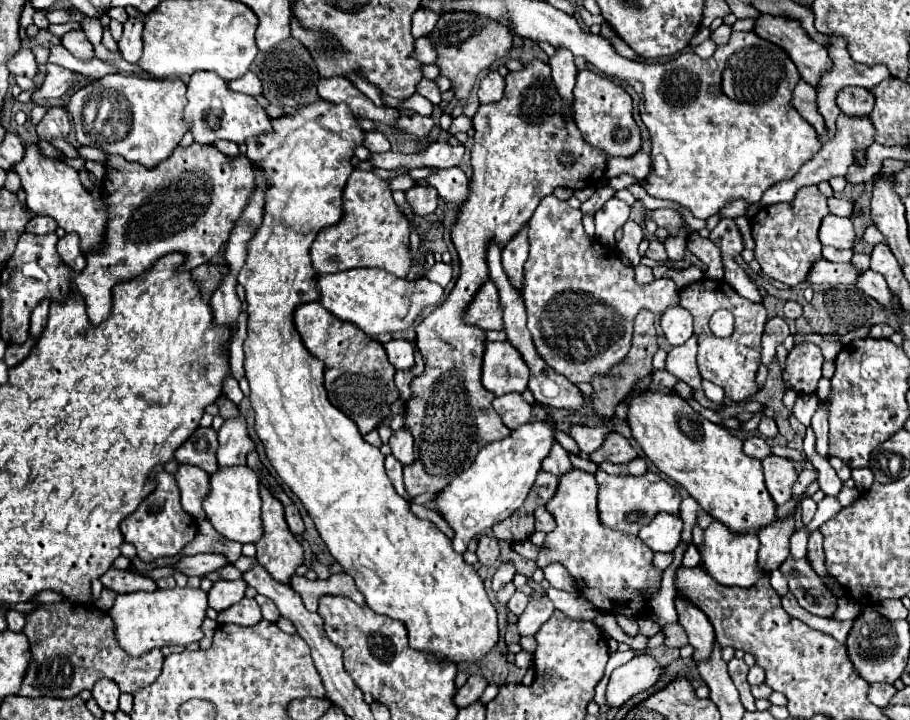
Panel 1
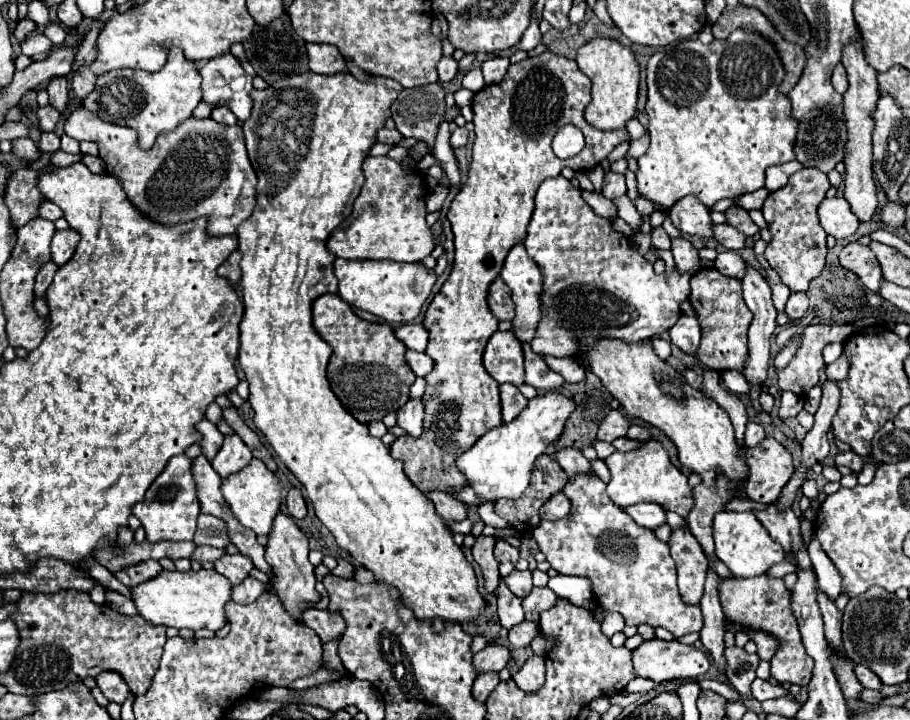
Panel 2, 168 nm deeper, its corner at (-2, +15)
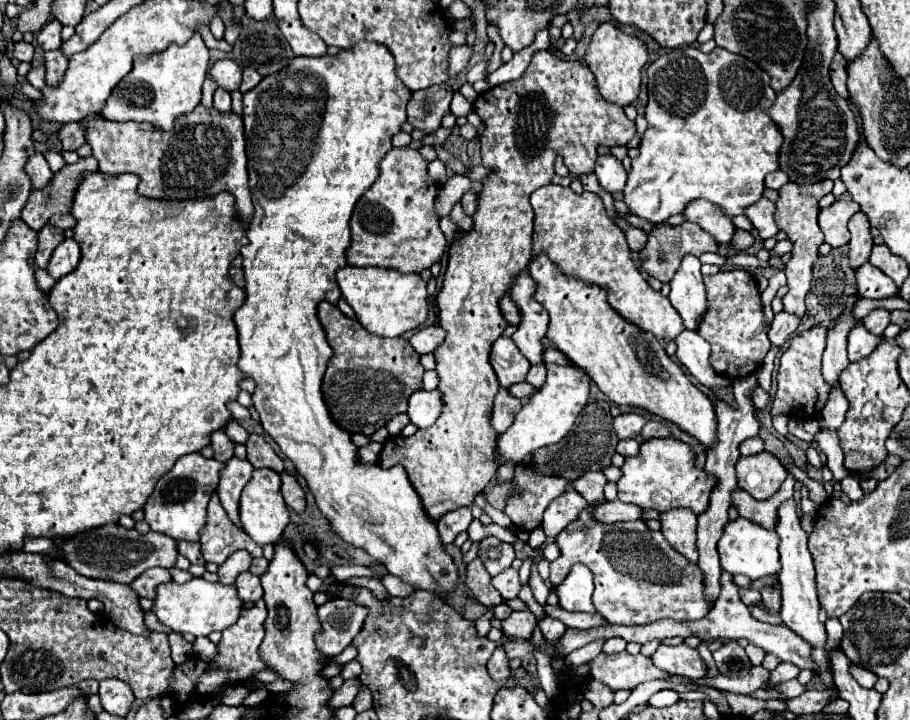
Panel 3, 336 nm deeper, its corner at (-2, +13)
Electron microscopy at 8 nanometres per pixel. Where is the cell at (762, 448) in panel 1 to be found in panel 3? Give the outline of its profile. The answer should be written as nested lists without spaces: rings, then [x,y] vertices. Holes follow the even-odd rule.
[[[756,436],[756,438],[748,438],[740,444],[740,454],[742,456],[752,456],[752,454],[760,454],[764,452],[764,442]]]

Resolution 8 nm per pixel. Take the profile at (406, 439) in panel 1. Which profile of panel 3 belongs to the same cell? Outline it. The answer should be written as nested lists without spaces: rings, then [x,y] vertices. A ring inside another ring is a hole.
[[[420,390],[416,394],[410,396],[408,400],[408,416],[410,422],[416,424],[418,428],[428,428],[432,426],[432,422],[436,422],[436,418],[442,412],[442,398],[438,394],[438,390]]]

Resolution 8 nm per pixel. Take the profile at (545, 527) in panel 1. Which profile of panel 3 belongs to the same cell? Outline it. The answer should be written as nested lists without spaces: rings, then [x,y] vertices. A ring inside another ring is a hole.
[[[568,488],[544,512],[542,530],[546,532],[546,536],[550,536],[550,538],[558,536],[570,522],[574,522],[578,518],[578,514],[584,506],[588,506],[588,502],[574,488]]]

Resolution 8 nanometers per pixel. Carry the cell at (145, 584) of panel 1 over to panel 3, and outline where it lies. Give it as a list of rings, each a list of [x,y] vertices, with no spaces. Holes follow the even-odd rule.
[[[150,568],[142,576],[138,576],[130,586],[142,596],[142,598],[156,598],[156,588],[160,584],[170,582],[170,572],[166,568]]]

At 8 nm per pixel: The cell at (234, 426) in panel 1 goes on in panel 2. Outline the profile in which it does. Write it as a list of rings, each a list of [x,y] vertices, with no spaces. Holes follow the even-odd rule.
[[[228,434],[224,436],[224,444],[220,448],[220,452],[216,454],[216,458],[212,460],[212,468],[226,478],[232,472],[238,472],[240,468],[244,468],[248,462],[252,460],[252,452],[248,450],[248,446],[240,440],[240,436],[236,434]]]

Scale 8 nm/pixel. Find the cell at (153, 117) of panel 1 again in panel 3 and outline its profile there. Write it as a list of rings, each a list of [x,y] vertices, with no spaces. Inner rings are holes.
[[[196,32],[184,46],[168,46],[160,54],[136,56],[132,72],[114,88],[102,116],[112,122],[148,122],[162,130],[172,130],[180,114],[194,110],[200,104],[202,82],[208,72],[208,48]]]

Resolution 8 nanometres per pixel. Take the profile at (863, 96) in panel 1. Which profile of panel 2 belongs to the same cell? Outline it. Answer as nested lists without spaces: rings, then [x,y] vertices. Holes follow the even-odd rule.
[[[838,64],[834,68],[834,76],[832,76],[832,84],[836,88],[836,92],[844,94],[848,90],[848,76],[846,76],[846,68],[842,64]]]

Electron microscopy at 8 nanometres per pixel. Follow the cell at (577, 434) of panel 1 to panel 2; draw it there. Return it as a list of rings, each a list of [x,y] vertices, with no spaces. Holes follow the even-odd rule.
[[[612,410],[612,412],[600,422],[600,428],[598,428],[598,440],[612,442],[612,440],[624,436],[628,428],[630,428],[630,420],[624,418],[618,410]]]

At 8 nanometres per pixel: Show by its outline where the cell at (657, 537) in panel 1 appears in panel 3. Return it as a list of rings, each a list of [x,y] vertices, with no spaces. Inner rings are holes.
[[[618,498],[612,502],[604,500],[600,506],[594,508],[594,518],[604,524],[614,524],[620,520],[638,520],[638,518],[642,518],[642,508],[624,504]]]

